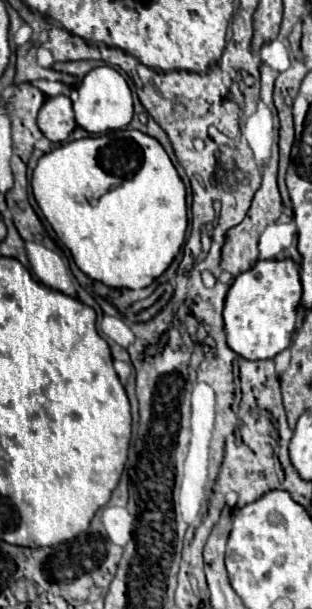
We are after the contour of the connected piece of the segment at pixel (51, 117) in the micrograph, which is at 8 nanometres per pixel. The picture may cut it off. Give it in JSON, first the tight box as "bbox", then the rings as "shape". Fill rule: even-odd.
{"bbox":[38,96,76,142],"shape":[[[68,96],[46,98],[38,112],[38,128],[50,142],[64,142],[76,128],[70,98]]]}

